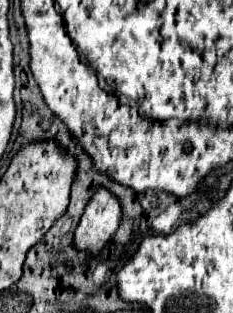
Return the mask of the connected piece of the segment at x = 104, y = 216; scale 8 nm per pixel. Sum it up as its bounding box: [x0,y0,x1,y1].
[73,189,119,257]

